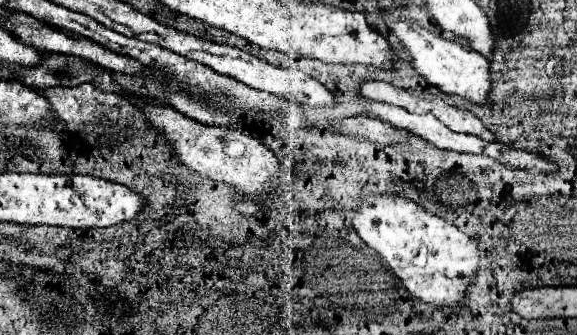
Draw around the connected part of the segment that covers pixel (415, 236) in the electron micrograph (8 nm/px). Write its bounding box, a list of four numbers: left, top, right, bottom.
[352,195,480,307]

